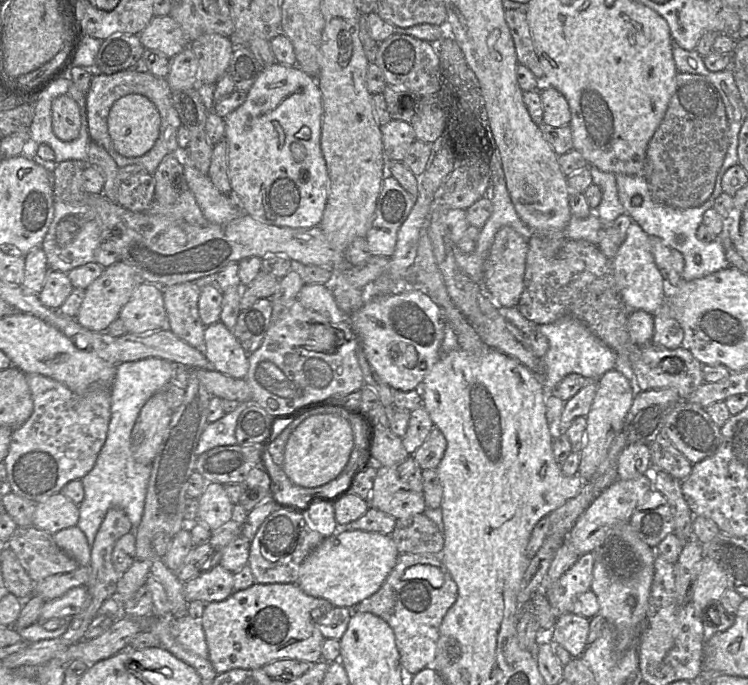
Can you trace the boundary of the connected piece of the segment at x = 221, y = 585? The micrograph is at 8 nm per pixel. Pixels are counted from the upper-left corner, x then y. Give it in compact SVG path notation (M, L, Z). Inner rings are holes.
M220 564L184 583L184 595L188 602L223 601L234 591L234 573Z

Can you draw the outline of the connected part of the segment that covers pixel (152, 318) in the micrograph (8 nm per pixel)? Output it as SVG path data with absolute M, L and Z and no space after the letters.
M139 283L121 309L119 319L123 321L127 333L132 334L148 334L167 328L168 318L161 287Z

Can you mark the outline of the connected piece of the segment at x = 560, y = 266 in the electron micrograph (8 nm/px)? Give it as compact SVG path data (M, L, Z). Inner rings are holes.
M562 233L531 236L528 239L523 291L517 308L523 317L536 324L553 323L565 316L583 321L616 356L627 360L636 376L638 390L673 388L682 400L686 400L704 383L703 365L685 346L669 349L653 343L638 345L632 341L627 330L631 310L620 295L611 260L597 245L588 241L566 239ZM667 357L682 361L682 369L678 373L662 369L662 362Z

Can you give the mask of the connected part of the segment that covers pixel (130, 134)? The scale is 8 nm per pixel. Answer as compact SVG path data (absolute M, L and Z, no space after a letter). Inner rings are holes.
M128 94L112 105L108 115L108 132L114 149L124 157L140 157L155 144L160 132L160 114L152 101L141 94Z

